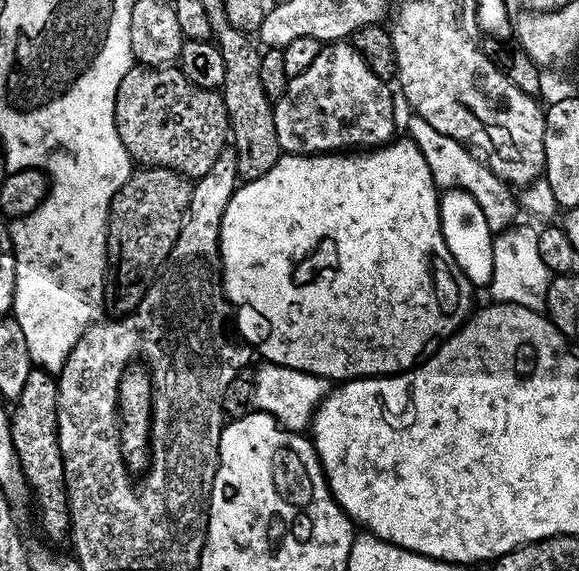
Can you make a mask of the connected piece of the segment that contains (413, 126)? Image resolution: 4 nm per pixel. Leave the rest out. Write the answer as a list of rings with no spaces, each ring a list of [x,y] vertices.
[[[415,115],[409,116],[409,118],[407,136],[416,144],[418,151],[422,151],[426,164],[430,167],[430,175],[441,190],[460,189],[464,193],[469,193],[474,202],[478,203],[482,209],[486,223],[489,224],[489,229],[494,235],[502,232],[517,220],[518,197],[517,194],[516,197],[512,194],[515,192],[507,181],[494,175],[494,171],[484,164],[477,154],[457,143],[450,135],[430,127],[430,123],[426,123],[426,119]]]

